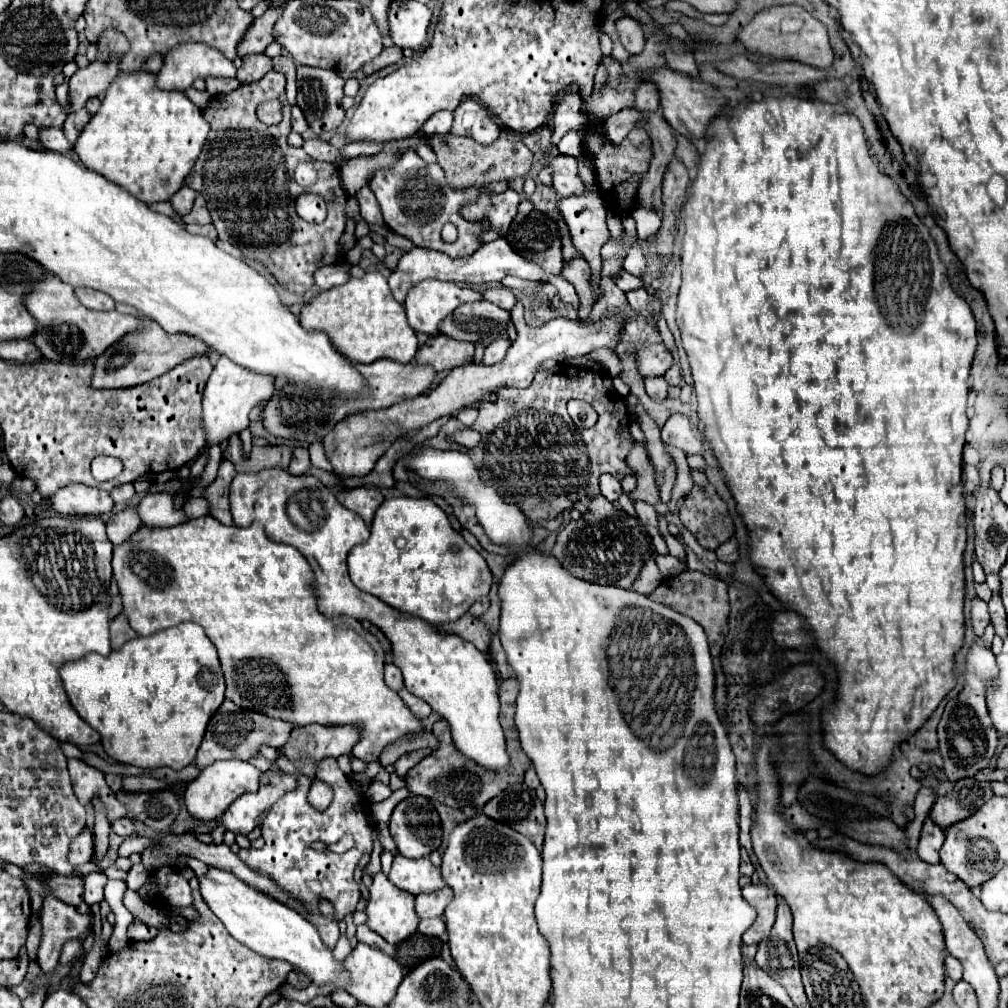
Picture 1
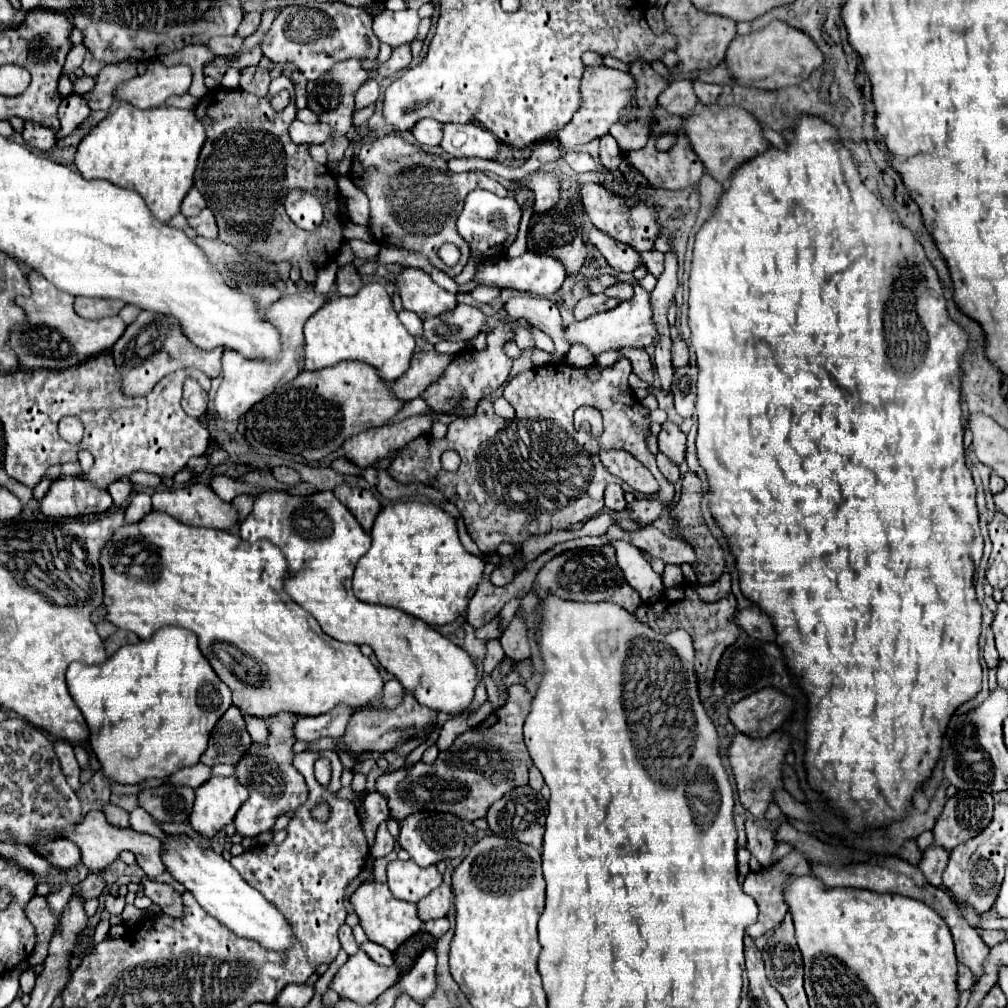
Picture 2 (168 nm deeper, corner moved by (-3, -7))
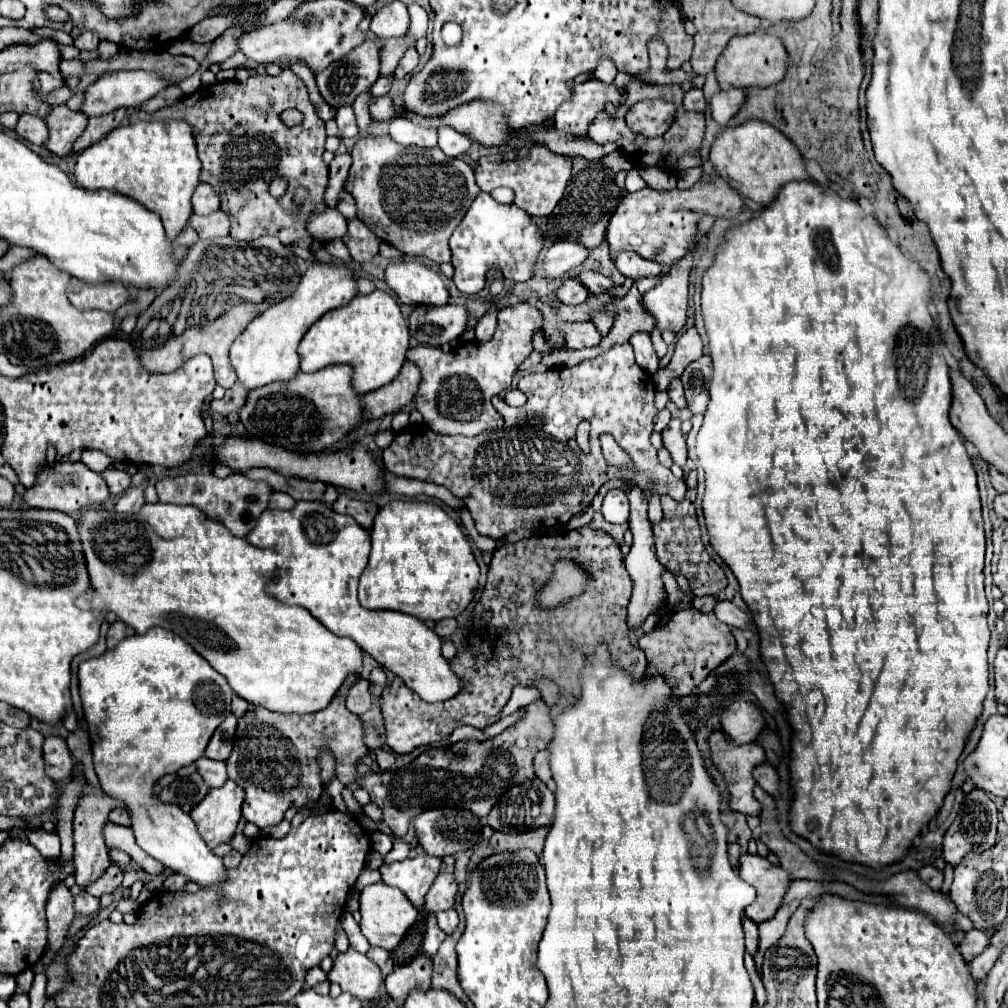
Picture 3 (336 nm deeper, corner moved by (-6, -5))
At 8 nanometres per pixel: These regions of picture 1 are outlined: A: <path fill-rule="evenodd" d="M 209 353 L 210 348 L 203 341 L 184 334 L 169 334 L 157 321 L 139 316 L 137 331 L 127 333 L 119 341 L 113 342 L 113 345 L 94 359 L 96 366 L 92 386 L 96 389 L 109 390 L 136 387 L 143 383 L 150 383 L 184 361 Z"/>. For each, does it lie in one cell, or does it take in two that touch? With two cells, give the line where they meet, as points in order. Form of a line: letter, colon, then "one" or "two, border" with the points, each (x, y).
A: one

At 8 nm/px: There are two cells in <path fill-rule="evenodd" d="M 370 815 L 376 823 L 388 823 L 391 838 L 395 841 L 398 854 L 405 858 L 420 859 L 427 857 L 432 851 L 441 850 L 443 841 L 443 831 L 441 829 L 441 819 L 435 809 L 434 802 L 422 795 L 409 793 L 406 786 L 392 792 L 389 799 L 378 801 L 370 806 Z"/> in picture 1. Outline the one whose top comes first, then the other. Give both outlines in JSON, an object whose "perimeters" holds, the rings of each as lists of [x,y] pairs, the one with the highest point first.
{"perimeters":[[[[406,786],[398,789],[395,792],[392,792],[389,799],[385,799],[385,801],[378,801],[378,803],[371,804],[370,807],[370,815],[376,823],[388,823],[391,819],[391,815],[393,815],[393,811],[395,806],[400,803],[403,799],[407,799],[411,793],[409,793],[409,789]]],[[[411,794],[395,806],[393,815],[390,817],[389,831],[391,838],[395,841],[398,854],[405,858],[420,859],[429,856],[435,849],[441,850],[440,846],[443,841],[441,819],[432,800],[422,797],[422,795]]]]}

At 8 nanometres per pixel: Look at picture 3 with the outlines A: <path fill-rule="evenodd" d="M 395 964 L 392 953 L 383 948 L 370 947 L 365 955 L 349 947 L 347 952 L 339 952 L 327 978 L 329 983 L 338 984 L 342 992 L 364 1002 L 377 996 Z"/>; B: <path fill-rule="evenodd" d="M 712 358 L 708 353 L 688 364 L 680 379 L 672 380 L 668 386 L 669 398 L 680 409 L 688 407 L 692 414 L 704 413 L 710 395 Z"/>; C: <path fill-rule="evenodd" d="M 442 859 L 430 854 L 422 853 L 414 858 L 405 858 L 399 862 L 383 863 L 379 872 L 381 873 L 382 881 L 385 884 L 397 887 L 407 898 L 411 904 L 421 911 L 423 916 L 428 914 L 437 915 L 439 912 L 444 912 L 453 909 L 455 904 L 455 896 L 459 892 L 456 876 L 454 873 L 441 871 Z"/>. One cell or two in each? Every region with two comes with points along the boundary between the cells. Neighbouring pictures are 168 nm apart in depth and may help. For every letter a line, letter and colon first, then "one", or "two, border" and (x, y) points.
A: two, border (365, 955), (380, 970), (382, 981)
B: two, border (680, 379), (683, 393), (687, 406)
C: two, border (441, 871), (434, 878), (426, 892), (421, 911)

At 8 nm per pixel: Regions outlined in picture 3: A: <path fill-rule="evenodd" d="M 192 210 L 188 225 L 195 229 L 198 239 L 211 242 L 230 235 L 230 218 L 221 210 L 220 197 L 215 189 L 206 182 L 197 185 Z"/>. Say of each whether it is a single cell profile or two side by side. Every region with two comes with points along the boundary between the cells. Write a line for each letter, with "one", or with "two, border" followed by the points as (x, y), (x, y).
A: two, border (220, 209), (206, 214), (193, 213)

